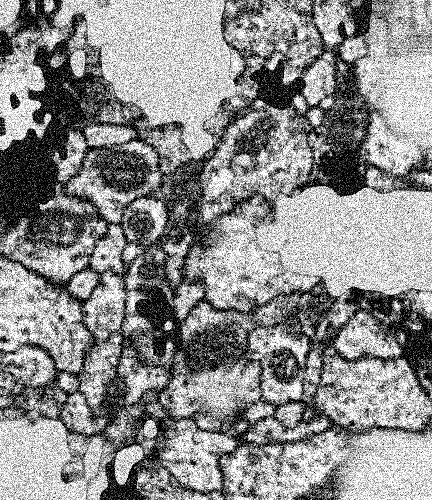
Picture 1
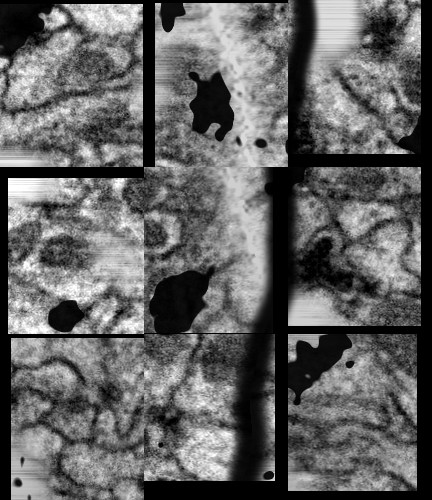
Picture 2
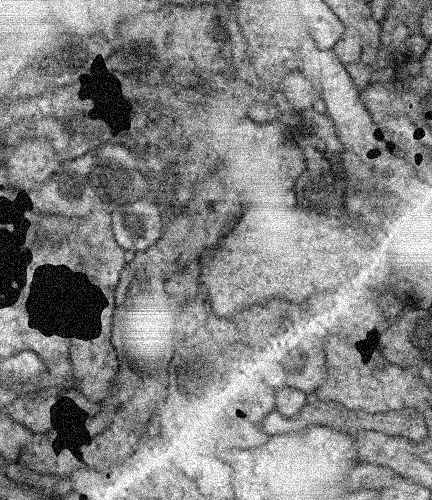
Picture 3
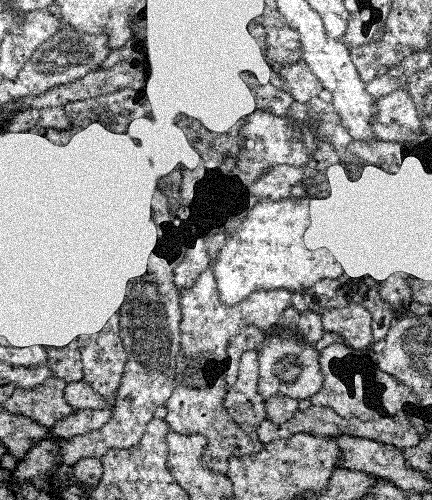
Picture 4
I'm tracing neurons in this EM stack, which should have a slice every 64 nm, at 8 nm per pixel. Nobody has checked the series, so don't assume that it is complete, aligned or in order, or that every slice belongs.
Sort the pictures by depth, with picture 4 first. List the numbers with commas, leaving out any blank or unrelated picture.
4, 3, 2, 1

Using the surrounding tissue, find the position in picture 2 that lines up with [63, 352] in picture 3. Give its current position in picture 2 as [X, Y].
[98, 361]

